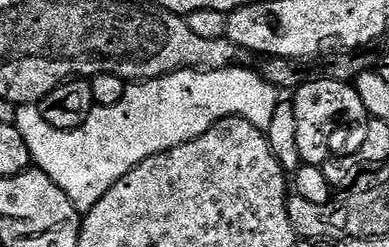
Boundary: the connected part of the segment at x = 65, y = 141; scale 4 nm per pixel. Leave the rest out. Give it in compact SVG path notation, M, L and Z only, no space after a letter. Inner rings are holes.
M237 64L224 70L179 70L129 85L118 104L113 107L93 106L86 124L76 130L50 128L50 124L42 120L42 112L36 104L17 109L16 127L18 132L22 132L22 140L26 140L26 148L30 148L35 169L50 176L50 180L66 192L70 204L74 204L83 216L98 204L98 200L102 200L102 196L106 196L106 192L110 192L115 182L142 164L142 160L150 160L150 156L158 156L202 136L224 118L245 118L259 130L268 131L270 120L274 120L274 108L278 108L281 101L281 91L271 86L255 69L247 70L244 64Z

